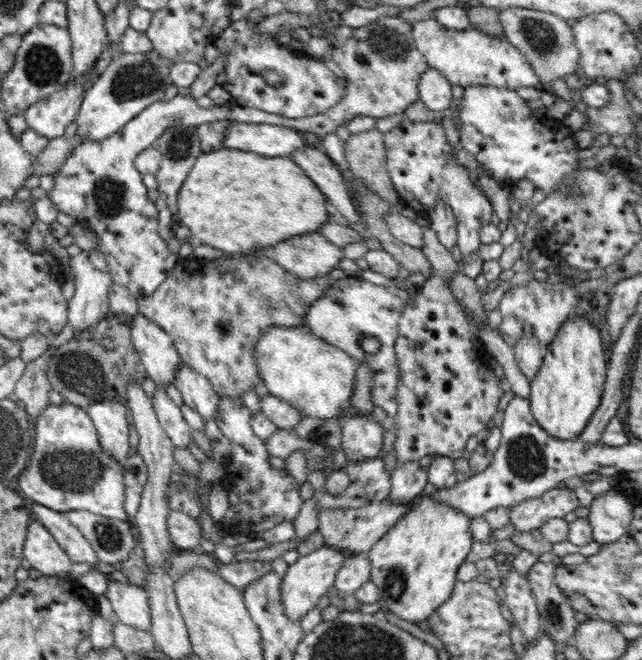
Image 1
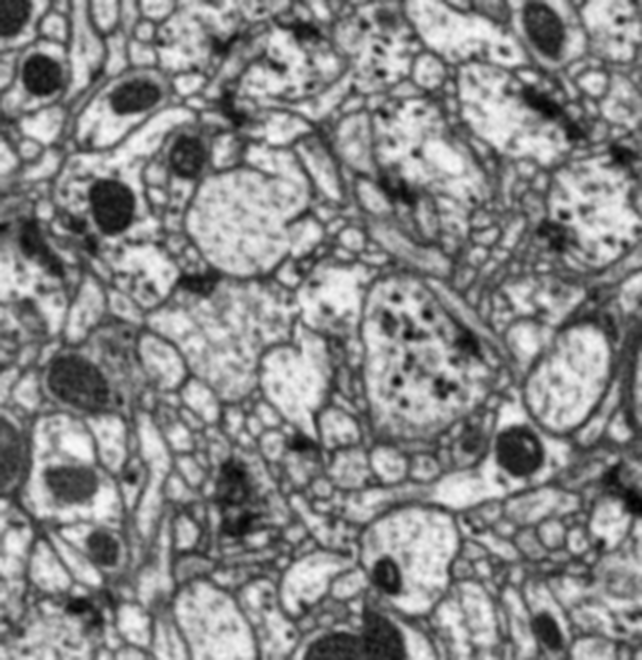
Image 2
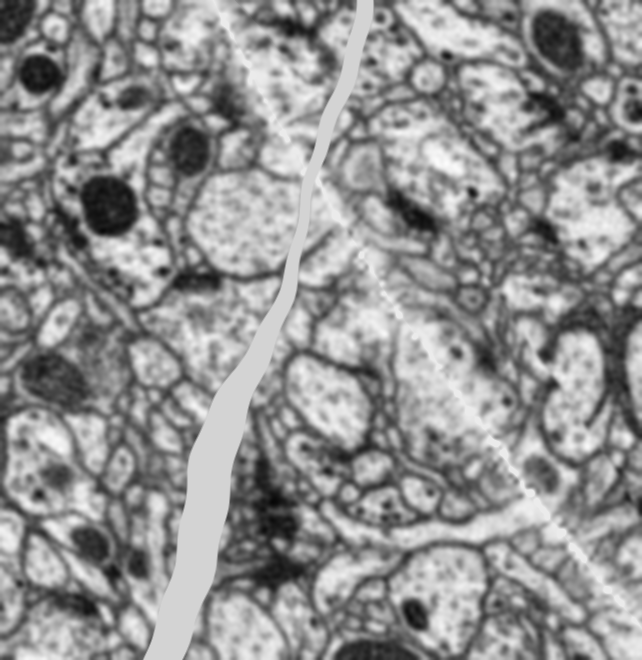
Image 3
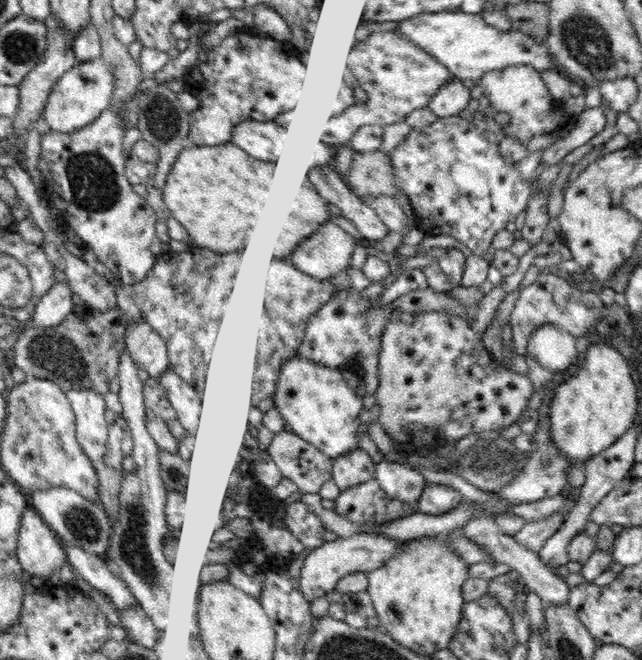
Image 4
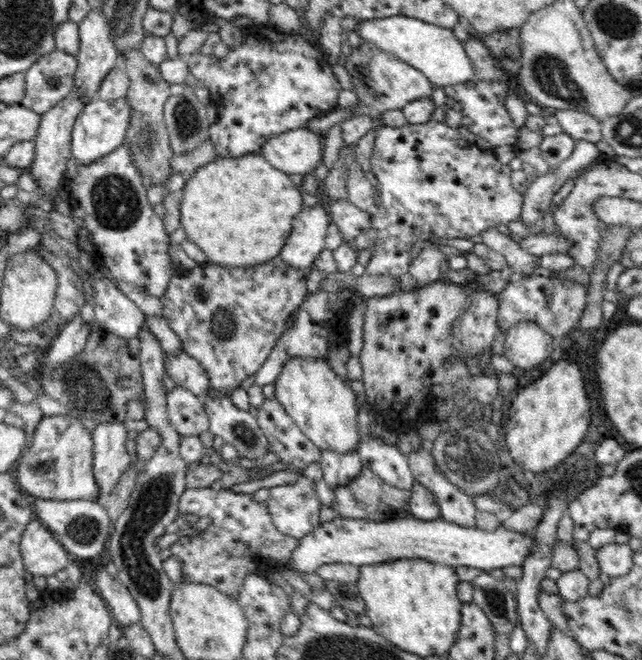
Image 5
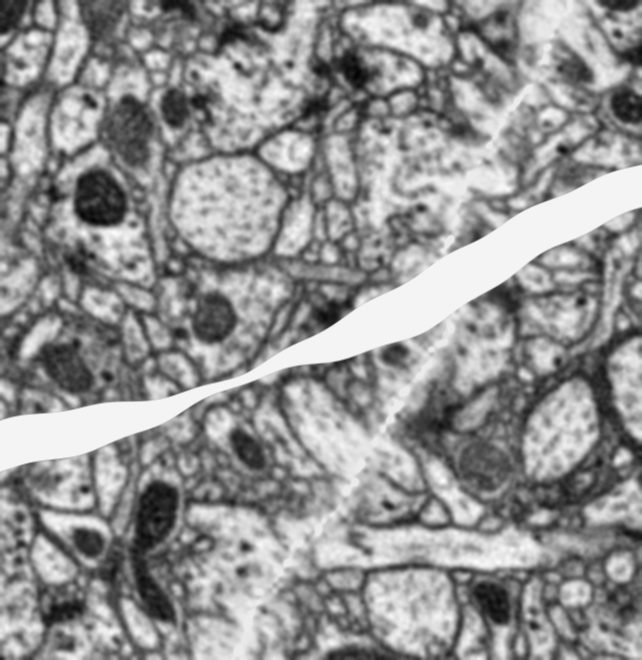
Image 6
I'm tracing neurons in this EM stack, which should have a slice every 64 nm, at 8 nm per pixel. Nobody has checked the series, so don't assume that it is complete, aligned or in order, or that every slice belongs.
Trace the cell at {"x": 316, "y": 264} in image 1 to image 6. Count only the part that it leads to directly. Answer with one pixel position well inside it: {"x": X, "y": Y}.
{"x": 295, "y": 236}

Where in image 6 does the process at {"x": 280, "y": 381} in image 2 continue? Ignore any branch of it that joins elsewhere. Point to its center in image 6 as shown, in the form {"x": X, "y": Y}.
{"x": 326, "y": 428}

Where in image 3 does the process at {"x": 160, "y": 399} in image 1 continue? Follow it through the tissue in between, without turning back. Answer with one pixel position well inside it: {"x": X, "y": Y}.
{"x": 164, "y": 436}

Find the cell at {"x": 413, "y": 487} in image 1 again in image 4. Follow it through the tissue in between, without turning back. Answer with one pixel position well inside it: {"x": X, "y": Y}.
{"x": 402, "y": 484}

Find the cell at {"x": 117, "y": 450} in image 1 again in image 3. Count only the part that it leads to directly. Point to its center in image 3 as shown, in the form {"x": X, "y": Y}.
{"x": 89, "y": 428}

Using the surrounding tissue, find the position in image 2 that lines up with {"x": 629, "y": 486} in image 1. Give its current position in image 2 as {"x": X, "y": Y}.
{"x": 631, "y": 484}

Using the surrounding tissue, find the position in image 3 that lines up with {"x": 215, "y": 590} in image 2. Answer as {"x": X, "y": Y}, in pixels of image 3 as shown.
{"x": 244, "y": 596}

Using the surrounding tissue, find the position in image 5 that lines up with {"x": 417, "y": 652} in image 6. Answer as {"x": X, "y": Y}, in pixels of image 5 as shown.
{"x": 416, "y": 651}

